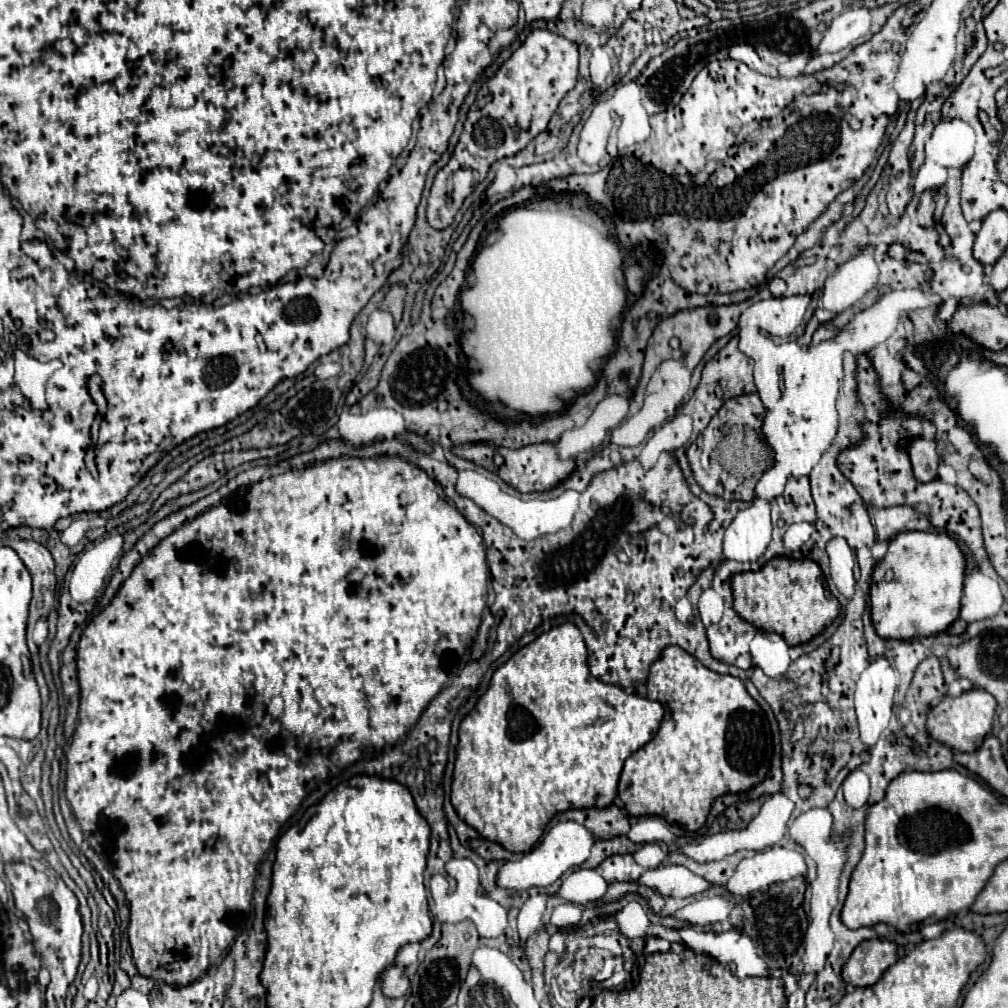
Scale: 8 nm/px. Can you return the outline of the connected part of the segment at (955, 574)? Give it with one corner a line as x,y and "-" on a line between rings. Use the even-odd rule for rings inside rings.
909,530
897,534
889,542
889,550
885,558
881,560
881,568
887,568
893,572
891,582
871,582
871,620
881,638
895,638
895,640
907,640
913,636
933,636
939,632
945,632
951,622
959,616
959,600
963,592
963,576
965,576
965,558
959,550
957,542
947,532
919,532

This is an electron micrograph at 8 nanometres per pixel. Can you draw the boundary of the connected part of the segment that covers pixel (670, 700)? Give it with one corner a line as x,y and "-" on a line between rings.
665,648
651,664
647,698
665,702
667,712
655,738
625,760
617,796
631,816
661,816
673,826
697,832
715,798
763,782
779,742
739,678
705,668
681,648

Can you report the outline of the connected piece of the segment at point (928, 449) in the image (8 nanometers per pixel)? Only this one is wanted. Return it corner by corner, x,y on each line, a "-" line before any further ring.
923,438
911,440
909,458
911,458
913,474
919,482
931,482
937,478
939,456
935,450
935,440
923,440

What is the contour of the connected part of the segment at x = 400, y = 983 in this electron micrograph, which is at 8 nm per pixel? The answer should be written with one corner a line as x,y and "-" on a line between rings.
389,966
385,972
383,972
383,980
381,980
381,988
383,988
383,994
387,998
399,998
407,992
409,988
409,980
407,980
407,974
403,968
399,966

